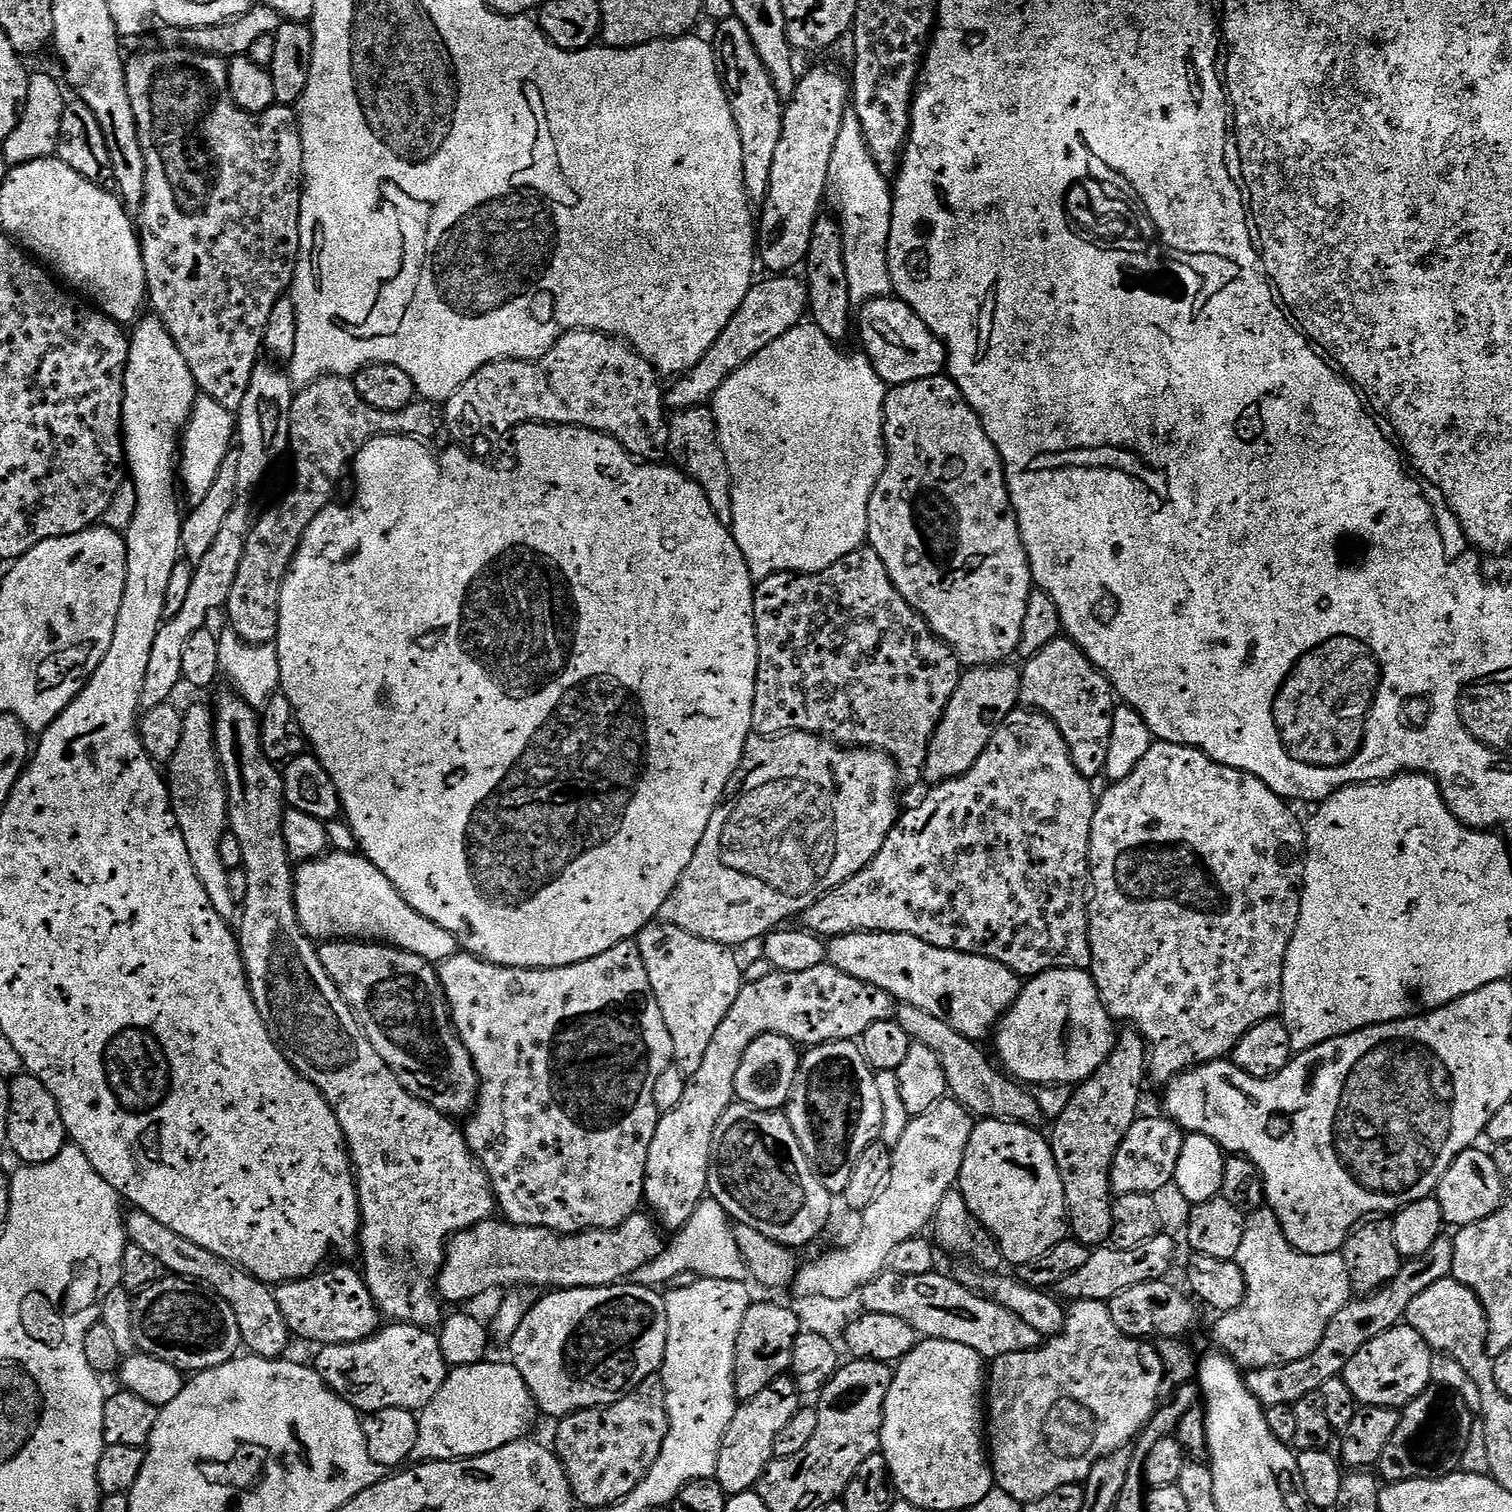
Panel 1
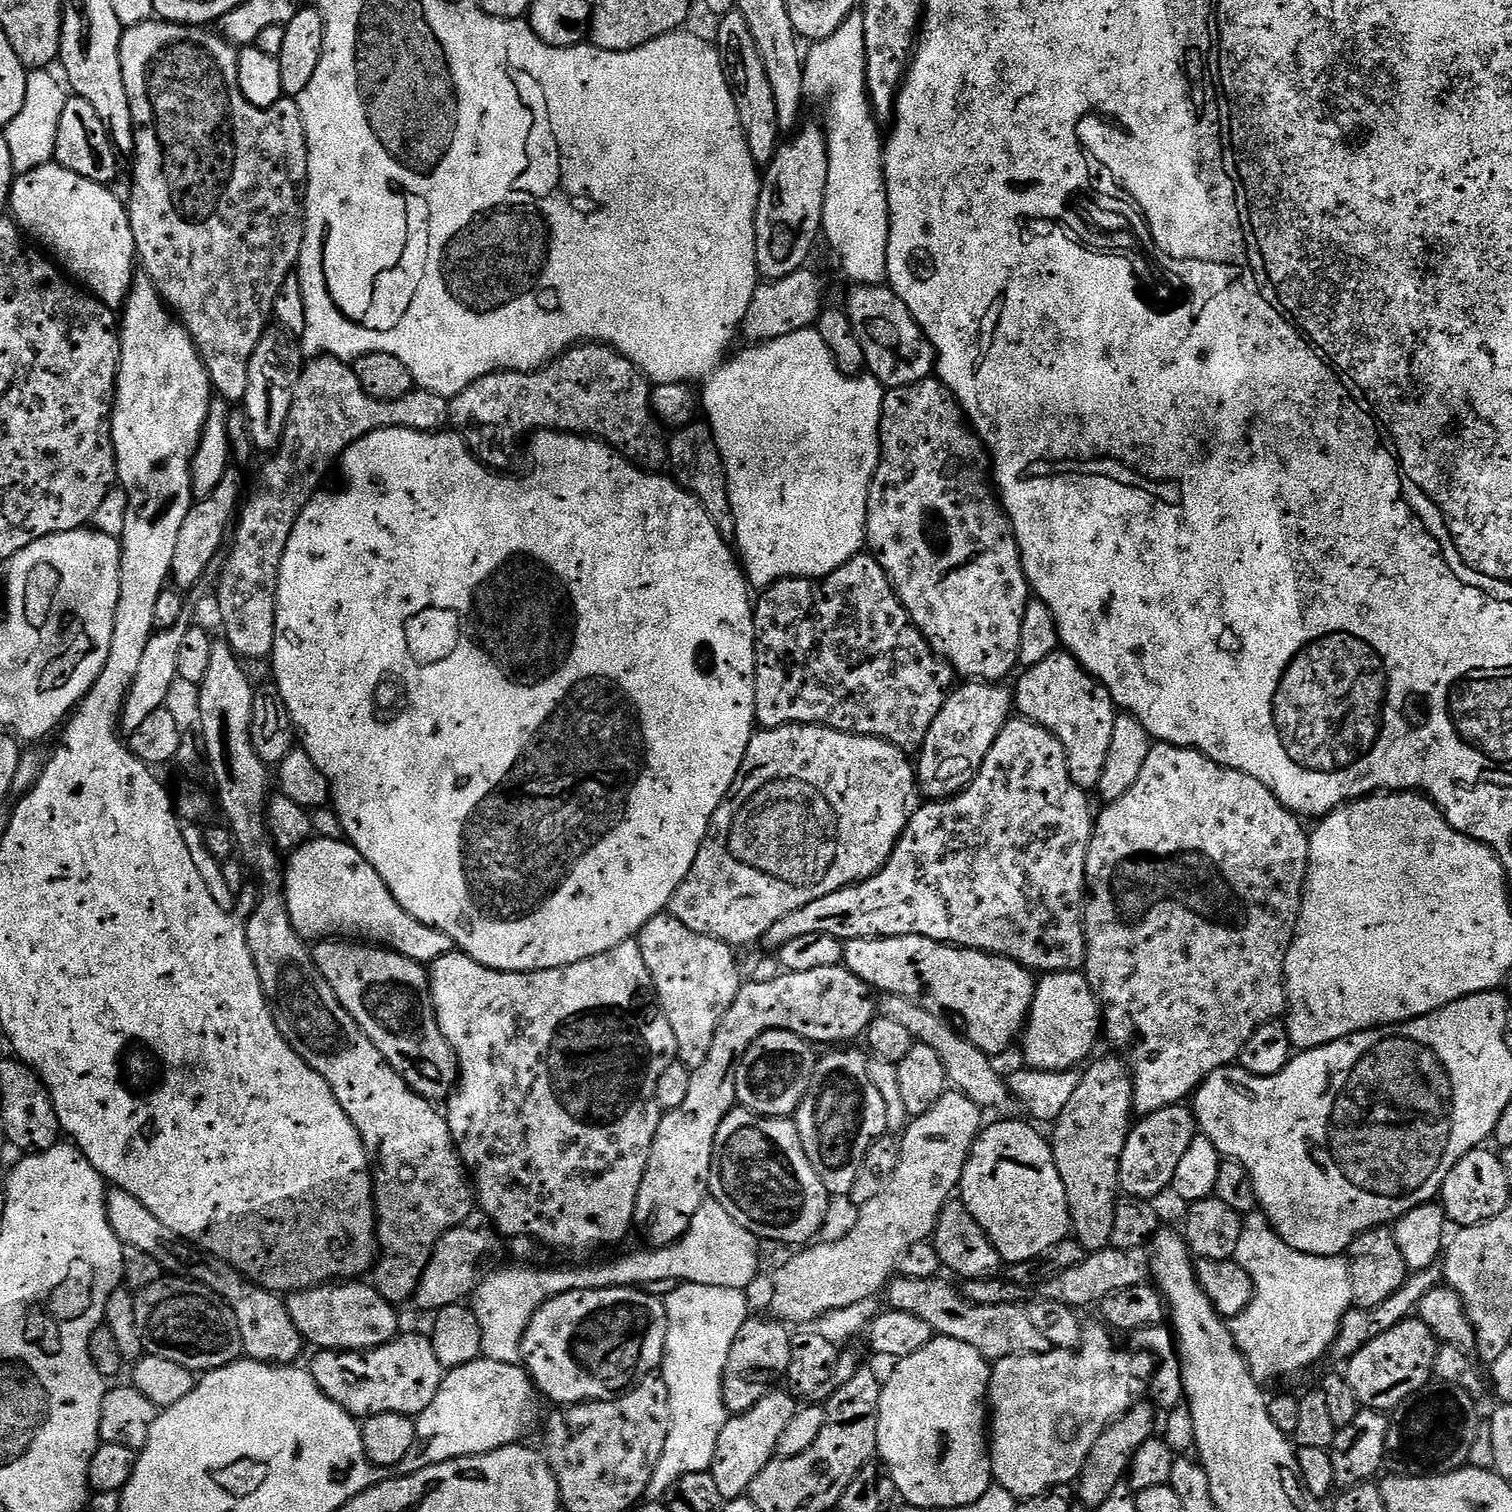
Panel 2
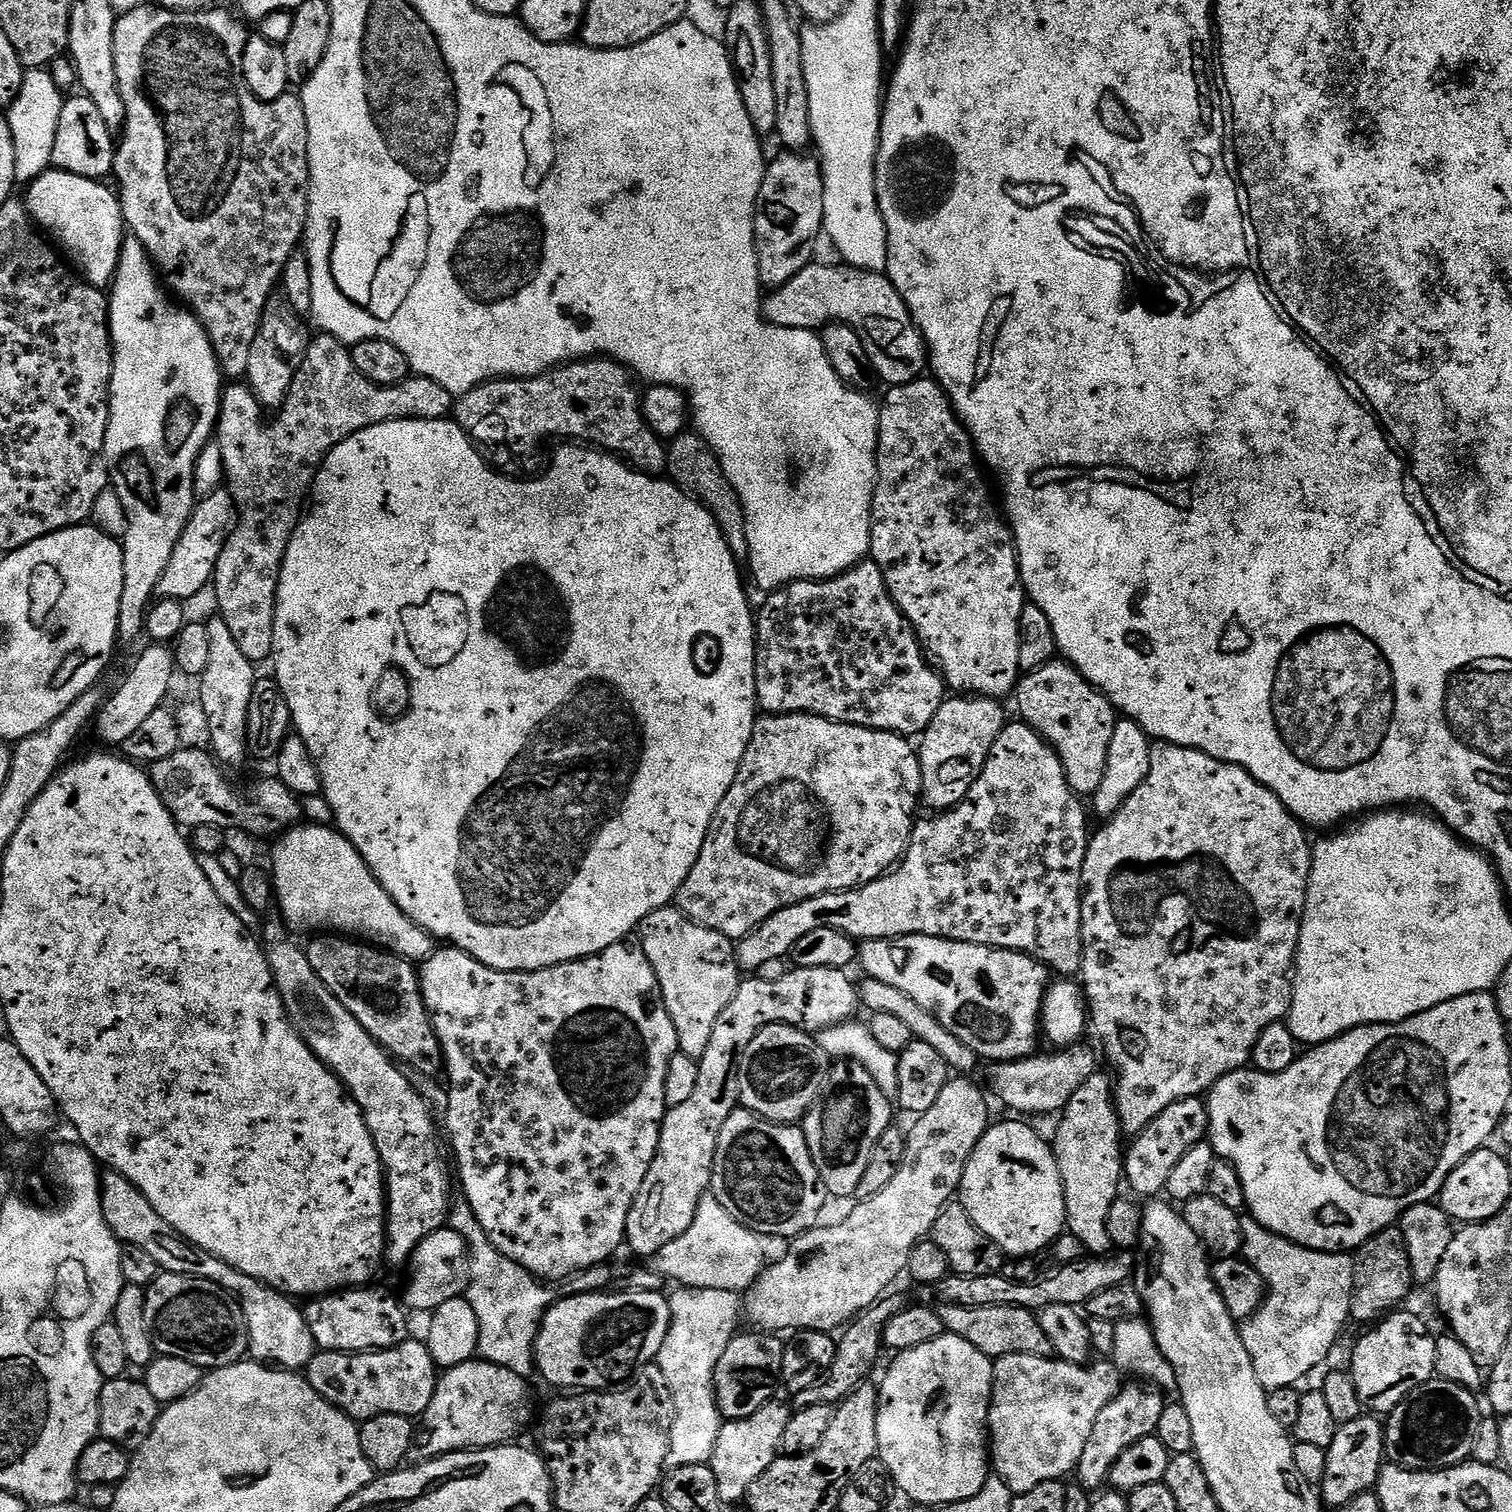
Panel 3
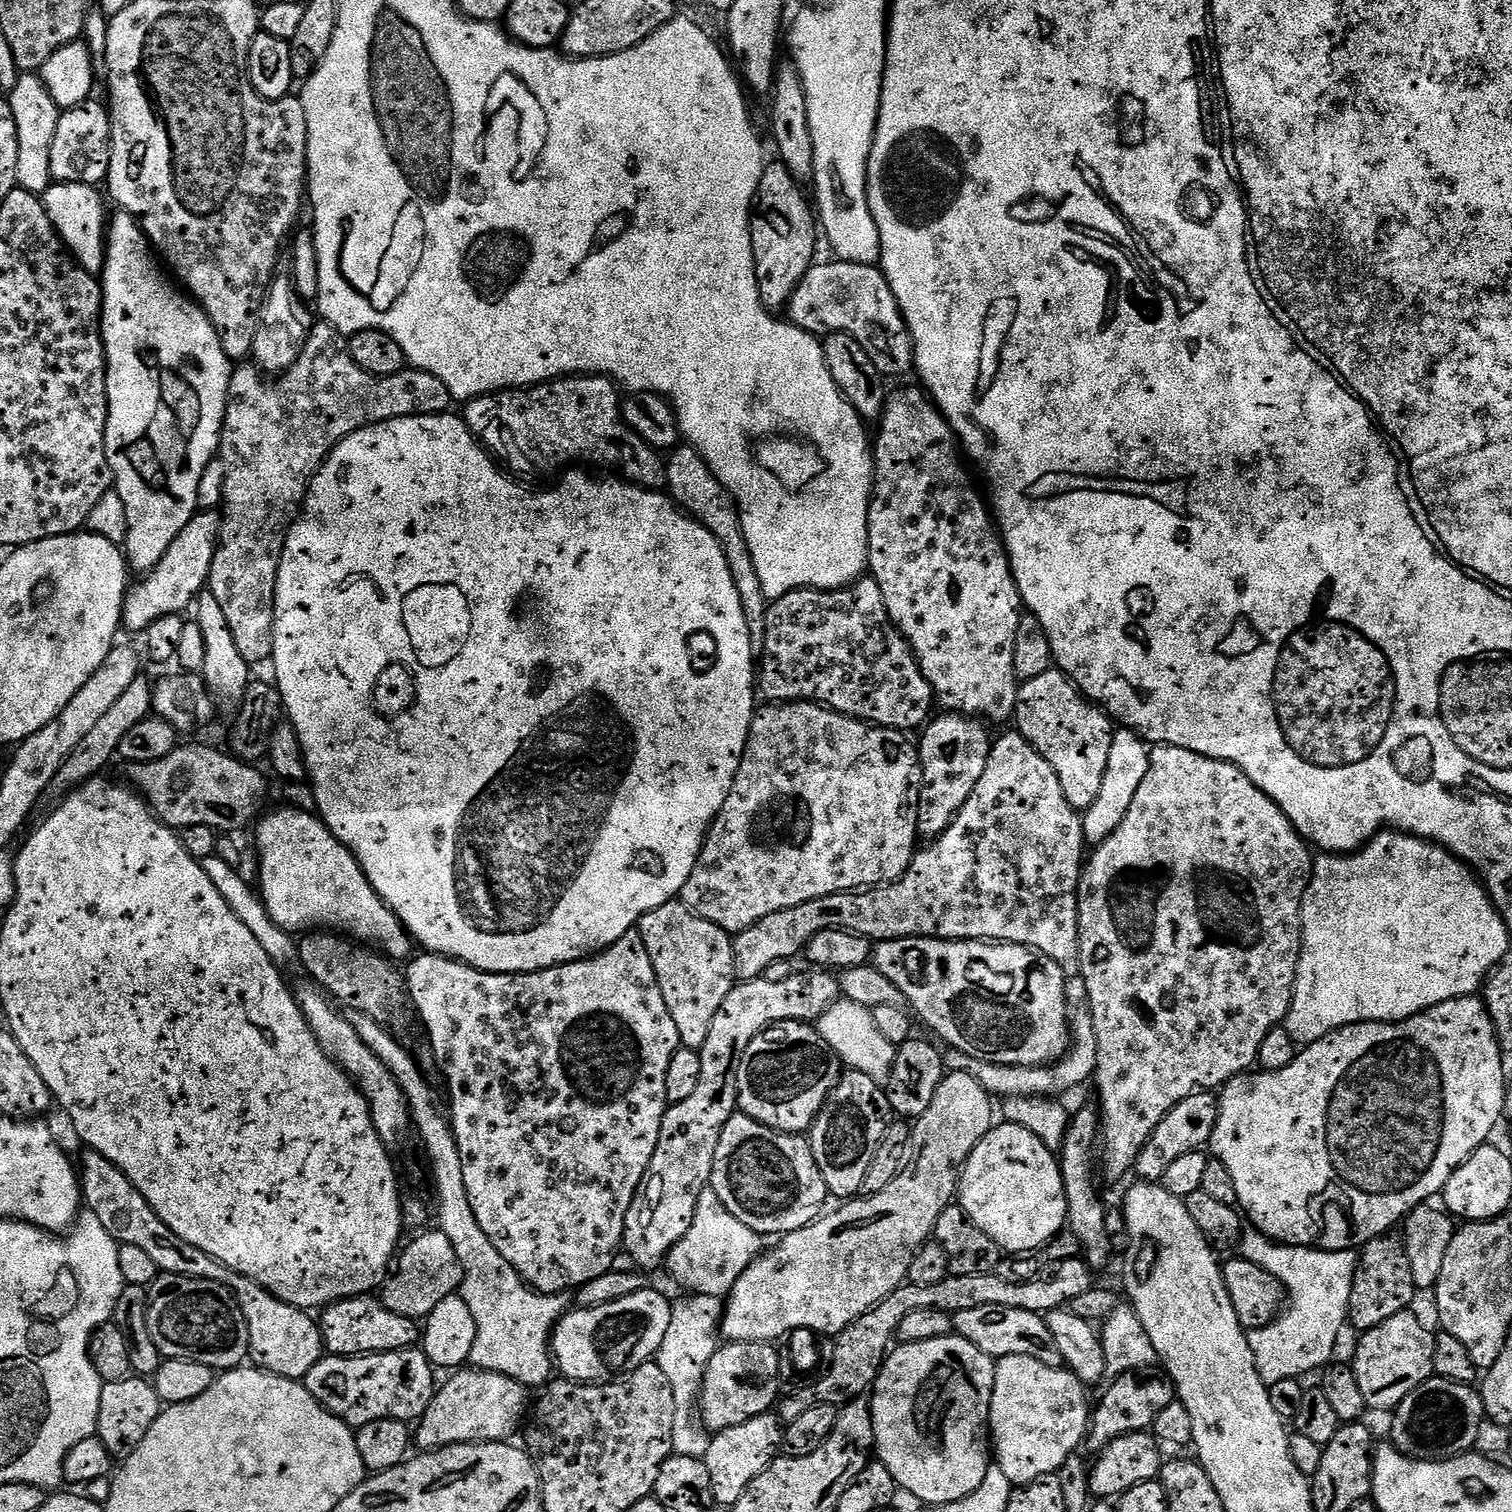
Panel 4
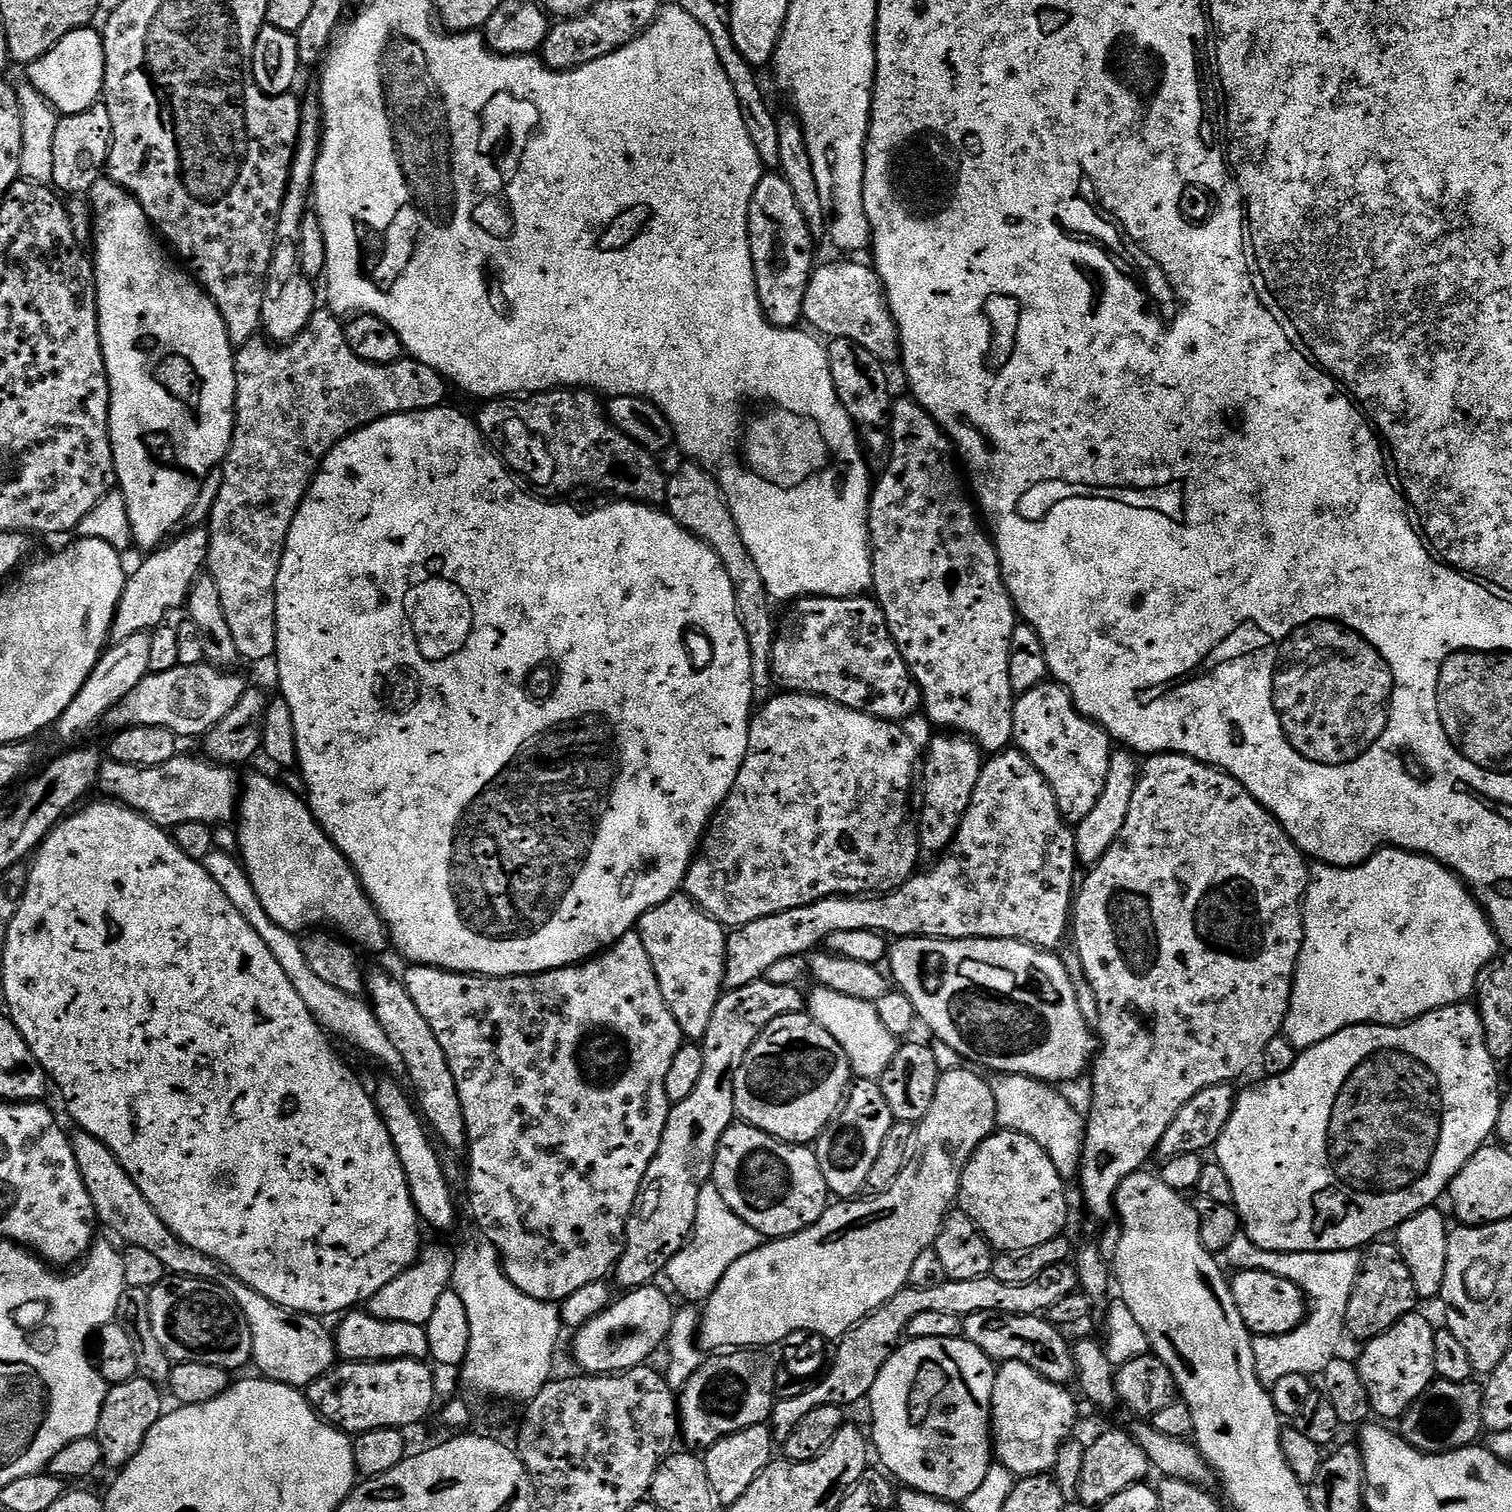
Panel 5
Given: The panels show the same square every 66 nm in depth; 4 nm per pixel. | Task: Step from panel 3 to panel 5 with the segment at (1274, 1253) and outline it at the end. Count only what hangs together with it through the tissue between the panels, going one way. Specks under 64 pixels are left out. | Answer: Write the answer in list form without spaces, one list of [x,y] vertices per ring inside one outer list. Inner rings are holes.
[[[1241,1234],[1234,1238],[1234,1242],[1230,1242],[1226,1259],[1233,1264],[1233,1269],[1257,1268],[1294,1282],[1304,1291],[1310,1305],[1304,1323],[1299,1324],[1293,1332],[1281,1336],[1253,1336],[1256,1373],[1265,1386],[1278,1382],[1278,1378],[1286,1378],[1286,1374],[1315,1377],[1324,1371],[1331,1360],[1337,1359],[1339,1352],[1336,1351],[1340,1348],[1340,1339],[1345,1339],[1346,1336],[1346,1306],[1360,1273],[1362,1256],[1359,1251],[1275,1252],[1254,1246],[1248,1236]]]

